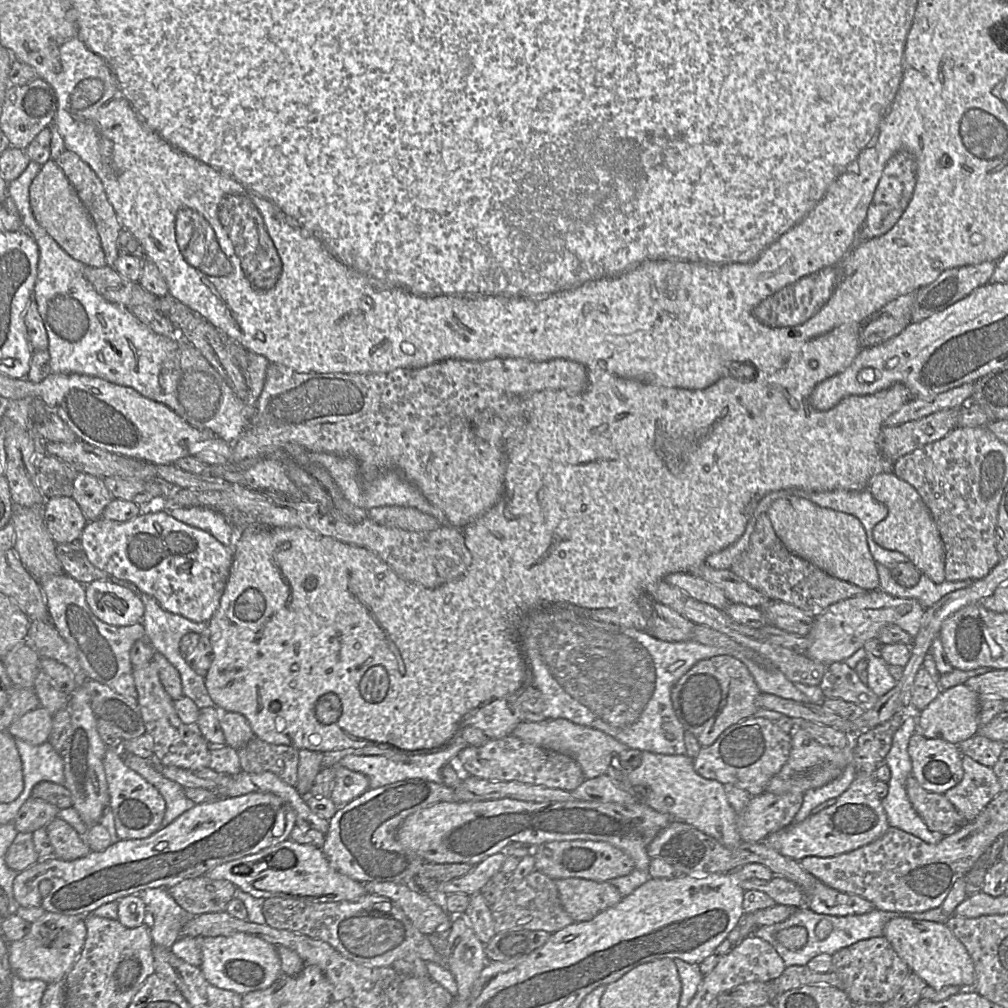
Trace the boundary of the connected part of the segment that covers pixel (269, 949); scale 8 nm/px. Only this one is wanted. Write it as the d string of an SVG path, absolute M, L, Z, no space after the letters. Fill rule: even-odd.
M237 933L204 937L200 969L212 985L240 995L270 987L282 974L276 946L253 935Z

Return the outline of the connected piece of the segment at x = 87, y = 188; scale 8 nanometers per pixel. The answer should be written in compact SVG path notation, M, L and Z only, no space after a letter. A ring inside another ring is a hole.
M63 151L54 161L63 170L80 200L89 212L100 237L101 246L106 258L106 265L113 267L120 254L117 246L117 239L122 229L122 225L113 206L107 198L102 182L89 165L87 165L77 154L71 151Z

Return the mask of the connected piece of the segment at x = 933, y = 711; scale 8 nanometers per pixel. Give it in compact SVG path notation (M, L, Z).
M964 684L957 685L940 694L918 715L918 732L928 739L942 739L954 745L976 735L980 729L980 696Z

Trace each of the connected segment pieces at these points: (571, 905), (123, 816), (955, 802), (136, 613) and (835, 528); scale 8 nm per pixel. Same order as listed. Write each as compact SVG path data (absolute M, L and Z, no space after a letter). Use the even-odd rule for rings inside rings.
M566 878L556 880L556 886L561 904L574 922L590 921L623 898L610 882Z
M107 749L104 769L117 840L144 839L158 831L162 827L166 811L165 800L159 791L124 763L123 755L118 749Z
M962 756L962 767L962 780L943 795L970 822L1002 789L991 767L969 756Z
M95 580L85 588L87 604L101 621L117 627L142 621L144 604L129 588L102 580Z
M797 496L775 500L766 514L777 537L790 553L812 563L830 576L866 591L879 589L879 575L868 547L866 531L855 516L819 507Z

